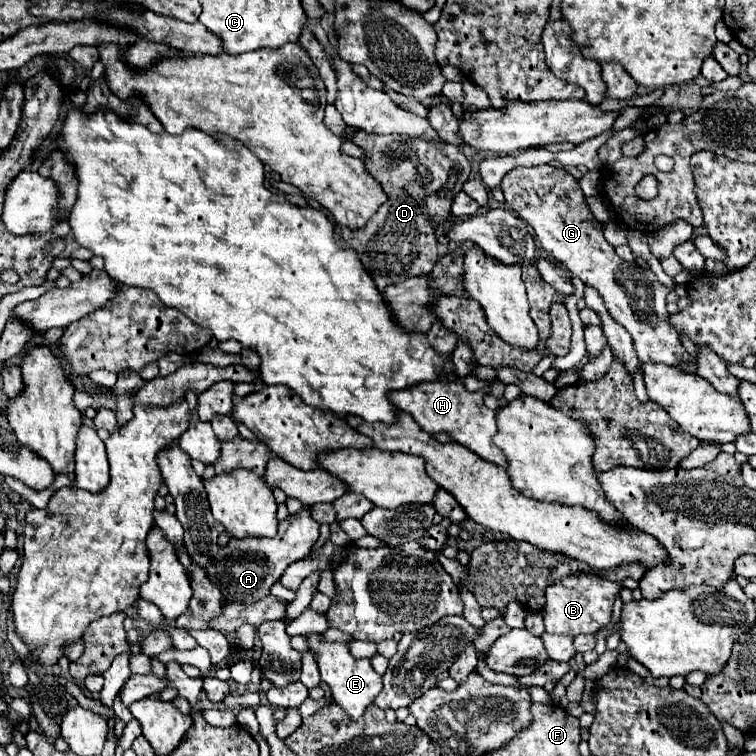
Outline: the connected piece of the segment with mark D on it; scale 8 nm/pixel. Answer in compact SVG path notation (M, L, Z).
M354 131L350 141L364 149L366 159L362 161L366 171L382 185L386 201L362 229L348 229L334 223L334 233L356 251L380 291L392 283L428 275L438 259L436 225L450 219L450 203L472 171L466 155L456 145L444 143L444 147L432 147L420 139L402 135L376 137Z

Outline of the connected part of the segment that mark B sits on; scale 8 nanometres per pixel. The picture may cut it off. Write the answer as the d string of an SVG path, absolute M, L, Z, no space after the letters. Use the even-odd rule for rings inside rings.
M582 571L556 581L556 585L550 585L546 589L546 605L542 609L546 631L570 637L580 633L598 633L610 621L614 597L620 593L620 589L620 583L614 583L596 573Z

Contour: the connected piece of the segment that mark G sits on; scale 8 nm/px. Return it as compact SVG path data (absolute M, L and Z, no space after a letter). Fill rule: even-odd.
M550 163L544 165L536 165L536 167L516 167L512 171L508 171L500 183L500 189L506 197L508 207L526 223L530 223L536 231L538 241L542 243L542 247L558 261L562 263L566 269L572 271L572 275L580 277L584 281L584 285L594 287L600 297L604 299L604 305L608 309L608 313L612 315L612 319L616 319L630 335L638 353L638 359L642 363L646 361L654 361L654 363L666 363L666 365L676 365L678 359L690 359L690 355L686 353L686 349L682 347L678 333L674 331L674 327L668 323L668 311L666 311L666 295L670 293L664 285L658 283L656 275L650 269L644 267L636 267L634 263L628 263L624 259L620 259L614 251L614 247L604 239L602 235L602 225L600 221L594 217L594 213L590 211L586 197L578 185L578 179L574 175L570 175L566 169L562 167L554 167Z

